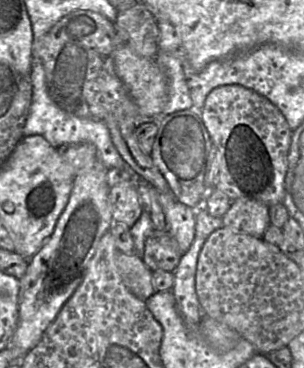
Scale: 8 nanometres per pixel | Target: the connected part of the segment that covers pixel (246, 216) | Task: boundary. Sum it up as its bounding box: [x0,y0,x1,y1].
[222,198,270,238]

